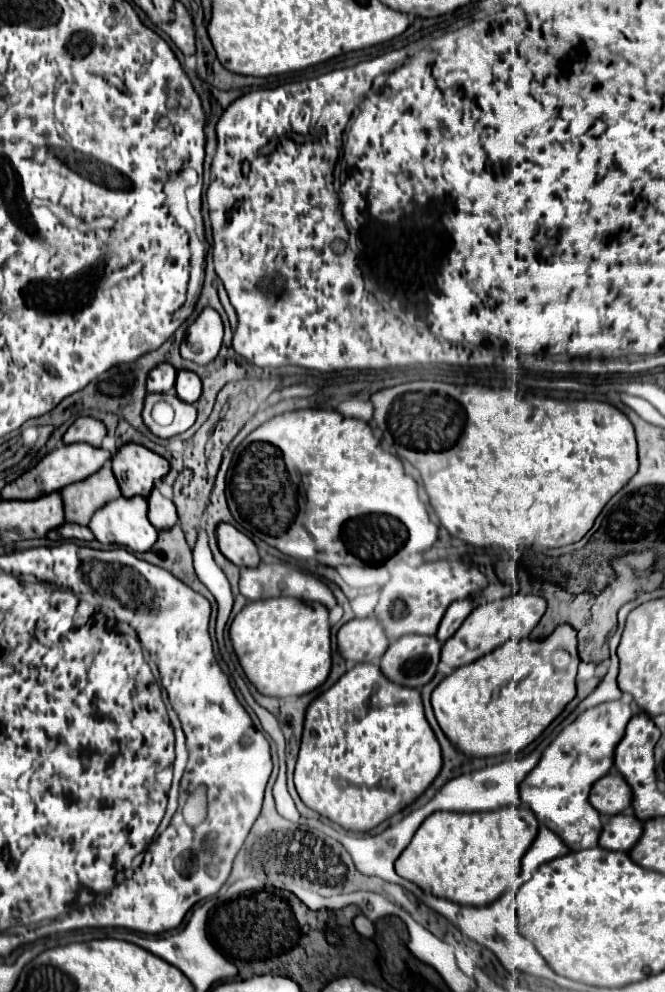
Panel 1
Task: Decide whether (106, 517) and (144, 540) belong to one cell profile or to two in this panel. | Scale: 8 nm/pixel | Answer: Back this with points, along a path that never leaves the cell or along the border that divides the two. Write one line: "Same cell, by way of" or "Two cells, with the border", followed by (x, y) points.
Same cell, by way of (113, 518)

